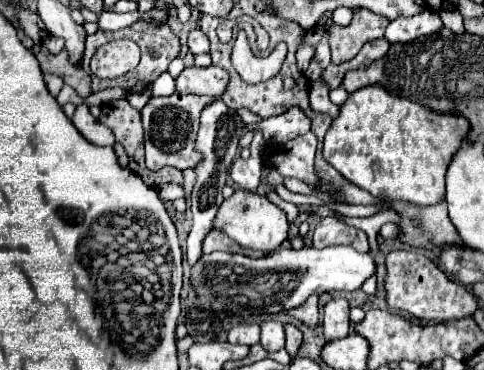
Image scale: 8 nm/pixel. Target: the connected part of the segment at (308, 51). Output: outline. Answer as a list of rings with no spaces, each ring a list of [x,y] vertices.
[[[302,38],[300,48],[296,50],[296,60],[298,60],[298,68],[300,68],[300,72],[306,72],[308,64],[310,64],[310,60],[312,60],[312,56],[314,56],[314,52],[316,52],[316,48],[314,48],[312,44],[308,44],[306,38]]]

